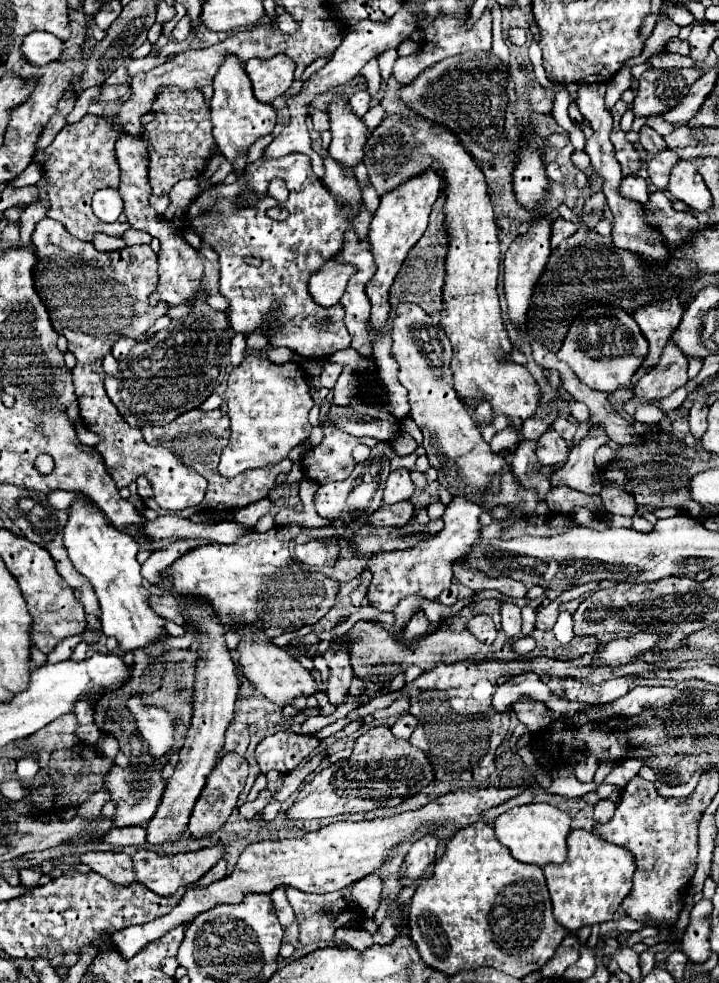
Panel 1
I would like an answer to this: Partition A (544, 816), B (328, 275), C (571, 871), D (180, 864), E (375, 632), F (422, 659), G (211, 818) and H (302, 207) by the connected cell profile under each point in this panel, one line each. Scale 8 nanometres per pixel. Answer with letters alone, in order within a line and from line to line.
A
B
C
D
E F
G
H

